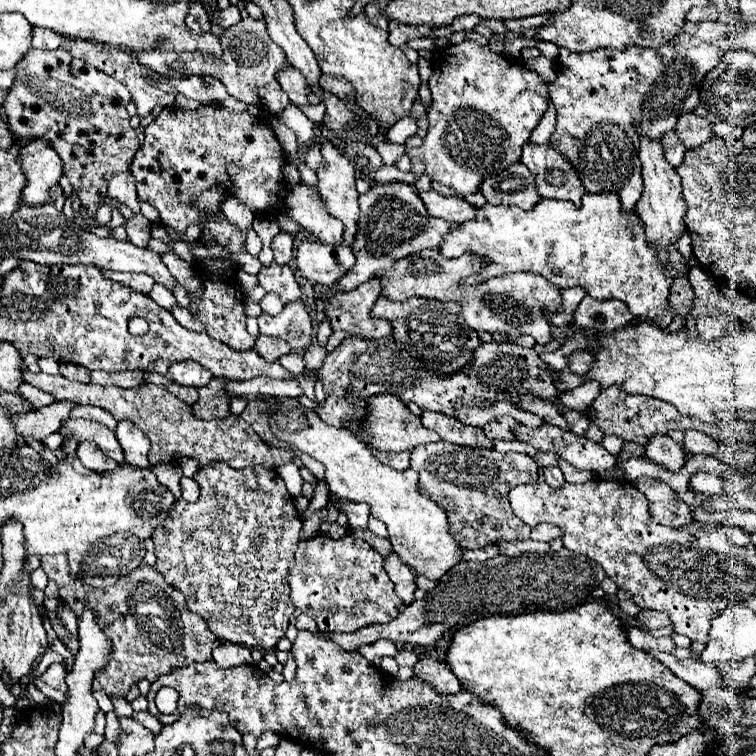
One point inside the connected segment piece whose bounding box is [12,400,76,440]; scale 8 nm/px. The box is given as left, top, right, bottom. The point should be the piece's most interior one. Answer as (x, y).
(37, 423)

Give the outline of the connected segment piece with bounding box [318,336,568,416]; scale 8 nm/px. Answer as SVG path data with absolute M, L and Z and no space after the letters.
M348 336L334 352L326 356L322 368L318 370L326 394L340 396L340 392L344 392L346 388L360 388L364 396L392 394L402 402L416 402L420 408L438 410L450 416L456 414L458 406L470 408L472 404L476 406L496 404L502 398L502 394L508 394L510 396L508 402L516 408L522 396L530 394L552 402L558 408L558 412L564 414L568 412L568 408L560 400L562 390L556 386L556 378L560 374L562 372L556 372L546 362L542 362L536 350L528 350L518 344L490 342L490 344L480 344L474 350L474 356L464 366L464 370L448 376L438 376L436 372L428 372L420 360L412 358L404 348L400 348L400 344L392 336L380 340Z

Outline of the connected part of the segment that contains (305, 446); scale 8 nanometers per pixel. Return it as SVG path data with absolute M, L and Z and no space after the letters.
M286 398L278 408L268 408L268 420L278 440L292 444L326 466L328 484L334 494L344 500L366 502L370 506L372 516L386 524L394 552L418 574L430 580L440 580L446 570L460 562L462 550L450 536L446 512L418 492L418 476L414 470L408 468L398 472L380 464L352 432L324 424L314 410L302 406L298 400Z

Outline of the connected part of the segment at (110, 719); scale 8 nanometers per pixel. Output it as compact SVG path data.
M108 712L106 714L106 740L118 744L120 742L120 734L122 734L122 728L120 728L120 720L114 712Z

